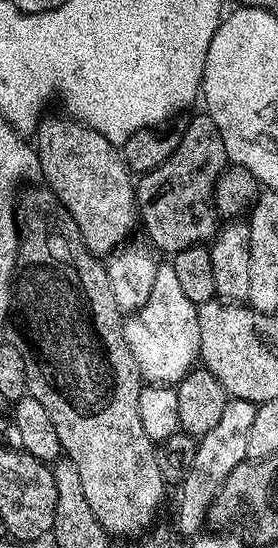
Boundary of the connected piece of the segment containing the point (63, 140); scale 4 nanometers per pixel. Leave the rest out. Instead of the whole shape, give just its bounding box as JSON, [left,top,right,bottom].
[33,115,137,255]

